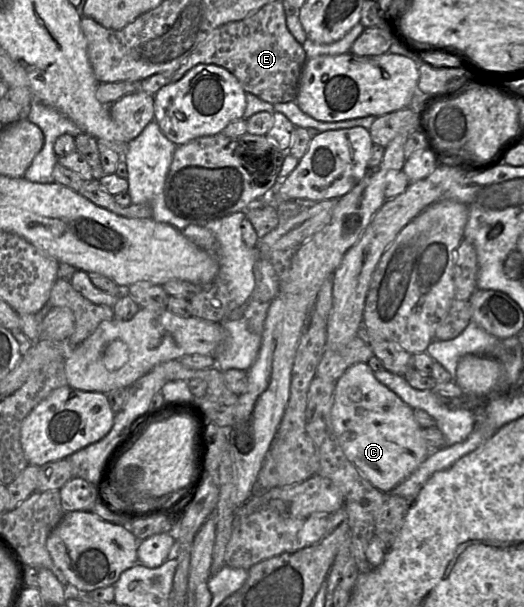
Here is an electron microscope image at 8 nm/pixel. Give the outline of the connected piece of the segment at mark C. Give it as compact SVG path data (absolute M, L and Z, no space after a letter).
M368 363L353 364L335 381L331 422L339 445L361 475L384 493L407 479L431 454L413 412L377 381Z

